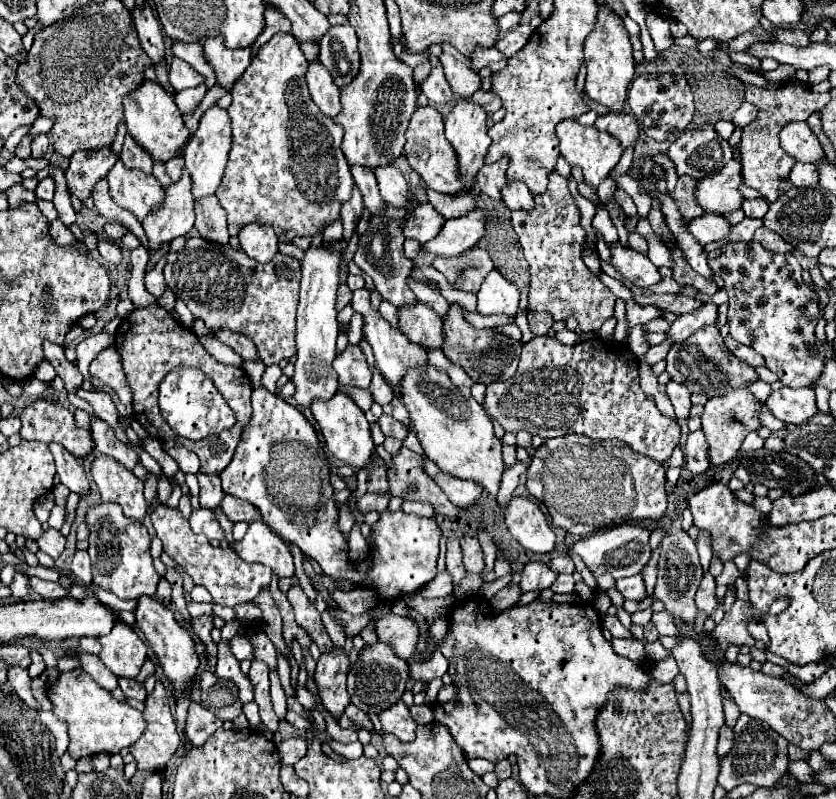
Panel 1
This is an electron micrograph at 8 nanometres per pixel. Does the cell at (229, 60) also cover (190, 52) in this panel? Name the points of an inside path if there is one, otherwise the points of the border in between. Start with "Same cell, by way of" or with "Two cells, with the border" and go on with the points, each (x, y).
Two cells, with the border (202, 43), (204, 57), (208, 60), (208, 63), (212, 66), (212, 69), (216, 74), (216, 84)

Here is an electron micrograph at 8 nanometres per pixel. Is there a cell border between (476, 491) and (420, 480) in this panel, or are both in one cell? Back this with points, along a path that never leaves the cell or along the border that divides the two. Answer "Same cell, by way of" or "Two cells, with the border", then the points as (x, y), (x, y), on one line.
Two cells, with the border (427, 460), (424, 463), (424, 471), (430, 474), (436, 485), (444, 491), (448, 499), (456, 507), (459, 507), (462, 512)

